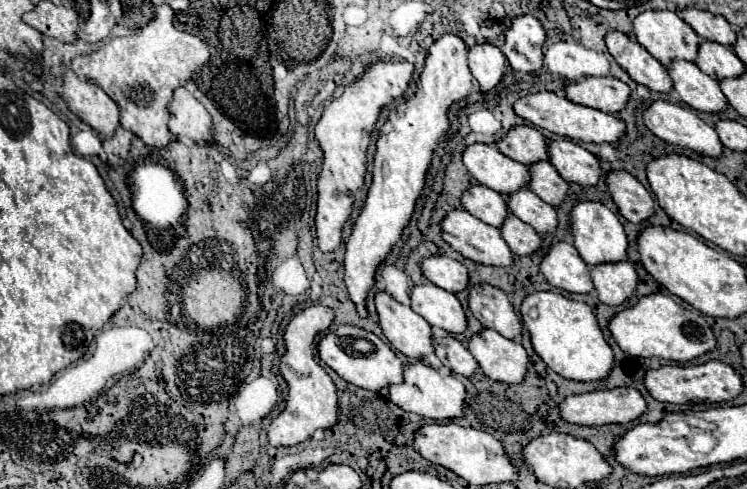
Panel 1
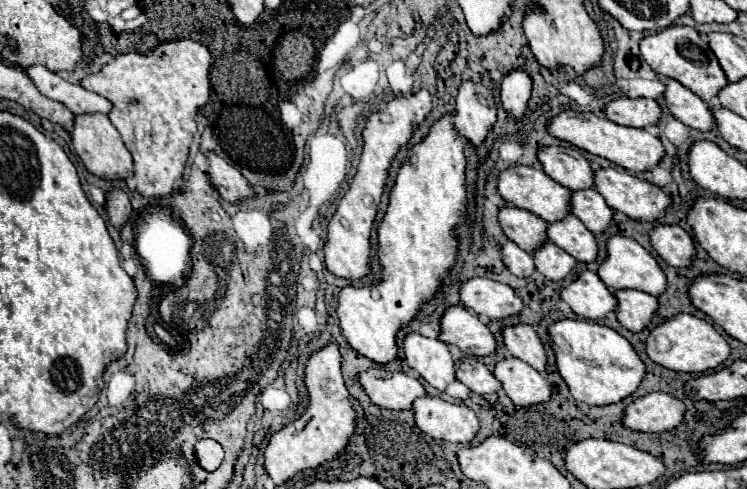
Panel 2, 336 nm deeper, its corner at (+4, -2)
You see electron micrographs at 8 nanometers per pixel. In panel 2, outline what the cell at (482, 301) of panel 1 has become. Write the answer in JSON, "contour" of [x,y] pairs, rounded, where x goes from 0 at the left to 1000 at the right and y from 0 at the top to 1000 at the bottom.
{"contour":[[[710,663],[675,667],[672,691],[675,691],[675,703],[685,728],[701,736],[704,744],[718,753],[720,761],[726,761],[731,753],[728,708]]]}

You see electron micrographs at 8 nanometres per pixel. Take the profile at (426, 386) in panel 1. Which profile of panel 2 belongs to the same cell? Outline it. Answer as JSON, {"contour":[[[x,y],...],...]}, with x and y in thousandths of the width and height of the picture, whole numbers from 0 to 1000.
{"contour":[[[565,810],[554,818],[552,843],[557,871],[584,900],[624,908],[640,883],[640,851],[621,826],[597,822],[584,810]]]}

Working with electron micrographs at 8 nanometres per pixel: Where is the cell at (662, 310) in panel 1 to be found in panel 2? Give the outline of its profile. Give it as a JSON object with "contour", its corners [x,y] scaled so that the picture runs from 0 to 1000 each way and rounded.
{"contour":[[[905,642],[902,650],[894,650],[870,675],[865,691],[865,724],[870,728],[870,736],[892,748],[894,757],[937,765],[964,748],[977,728],[977,708],[945,654],[924,642]]]}

